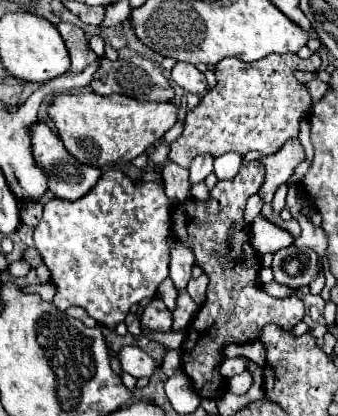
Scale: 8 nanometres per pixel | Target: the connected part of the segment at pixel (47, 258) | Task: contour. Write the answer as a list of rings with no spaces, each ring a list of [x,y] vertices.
[[[109,170],[95,184],[95,188],[75,200],[53,198],[43,206],[43,218],[35,226],[35,246],[43,256],[43,264],[51,270],[51,280],[57,286],[57,296],[53,304],[59,310],[69,306],[79,306],[89,312],[99,324],[115,330],[119,322],[125,320],[129,308],[145,298],[157,296],[159,284],[169,276],[169,234],[171,234],[171,200],[165,194],[163,180],[137,184],[131,182],[123,172]]]

